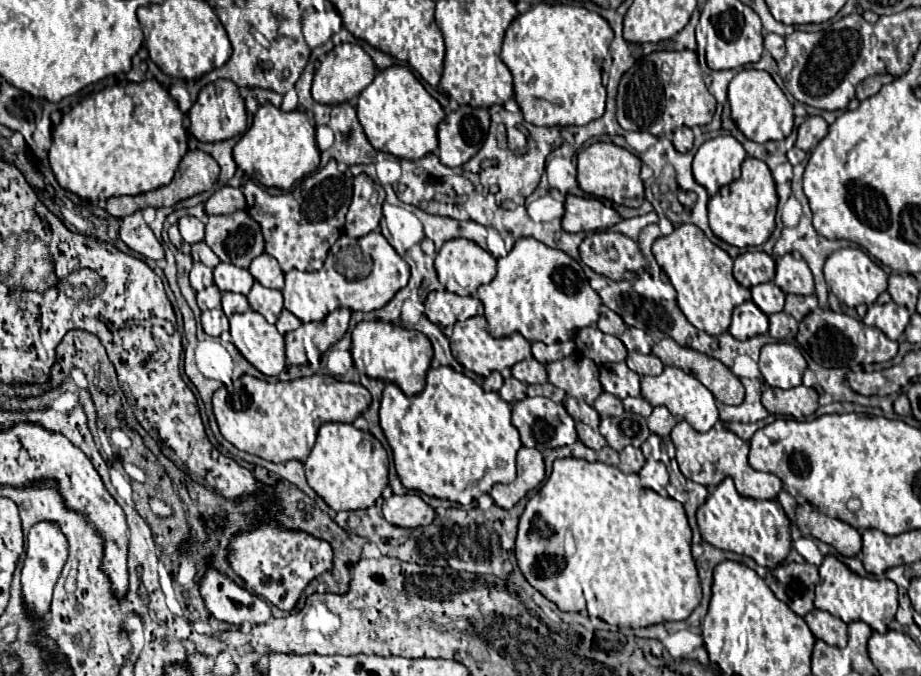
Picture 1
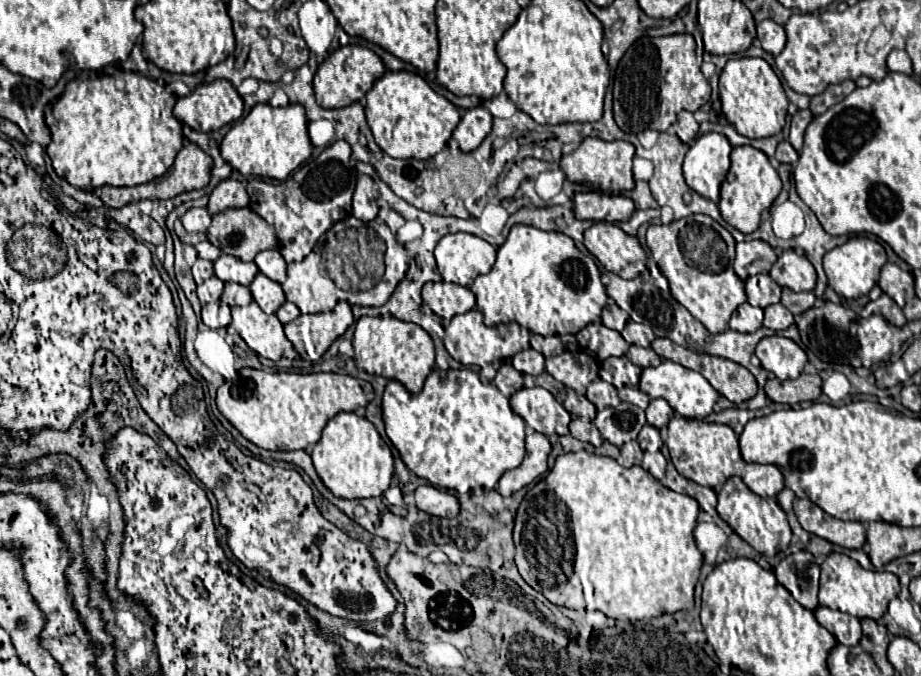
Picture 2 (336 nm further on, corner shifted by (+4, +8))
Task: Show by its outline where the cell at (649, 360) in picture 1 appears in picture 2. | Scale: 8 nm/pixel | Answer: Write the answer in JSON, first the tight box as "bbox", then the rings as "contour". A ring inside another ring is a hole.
{"bbox":[625,345,661,367],"contour":[[[631,345],[627,355],[625,355],[633,365],[637,367],[657,367],[661,363],[661,359],[657,357],[657,353],[649,347],[649,349],[643,349],[643,347],[637,347],[637,345]]]}

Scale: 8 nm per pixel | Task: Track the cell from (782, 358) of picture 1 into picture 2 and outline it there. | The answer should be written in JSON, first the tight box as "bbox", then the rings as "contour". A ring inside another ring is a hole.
{"bbox":[755,337,807,379],"contour":[[[765,337],[759,341],[755,355],[761,367],[773,373],[777,379],[797,379],[807,363],[805,351],[787,337]]]}

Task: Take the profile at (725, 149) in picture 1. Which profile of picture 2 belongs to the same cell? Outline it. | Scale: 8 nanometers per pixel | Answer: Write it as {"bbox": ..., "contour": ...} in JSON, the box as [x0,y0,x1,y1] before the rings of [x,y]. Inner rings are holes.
{"bbox":[683,133,731,201],"contour":[[[705,133],[689,147],[683,163],[687,185],[699,195],[719,201],[719,187],[729,171],[731,143],[721,133]]]}

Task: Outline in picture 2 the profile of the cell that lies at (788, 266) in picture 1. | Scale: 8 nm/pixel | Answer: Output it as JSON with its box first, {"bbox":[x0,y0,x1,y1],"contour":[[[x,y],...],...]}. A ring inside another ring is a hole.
{"bbox":[769,249,815,291],"contour":[[[787,249],[779,255],[769,275],[781,285],[793,291],[813,291],[815,289],[815,269],[805,255],[797,255],[793,249]]]}

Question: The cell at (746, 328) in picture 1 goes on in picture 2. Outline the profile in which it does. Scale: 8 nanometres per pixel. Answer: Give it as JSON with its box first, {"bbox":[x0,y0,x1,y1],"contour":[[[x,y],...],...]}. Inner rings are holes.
{"bbox":[731,303,763,333],"contour":[[[743,303],[735,309],[731,317],[731,329],[739,333],[755,333],[763,323],[763,309],[751,307],[749,303]]]}

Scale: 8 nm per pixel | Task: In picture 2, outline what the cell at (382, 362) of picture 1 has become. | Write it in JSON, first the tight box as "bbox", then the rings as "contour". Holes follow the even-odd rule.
{"bbox":[352,317,435,393],"contour":[[[361,317],[357,321],[352,344],[354,360],[359,369],[395,379],[411,393],[419,393],[423,389],[425,377],[433,371],[435,365],[435,347],[429,333],[415,323],[405,323],[395,317]]]}

